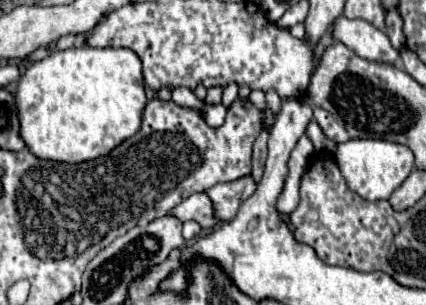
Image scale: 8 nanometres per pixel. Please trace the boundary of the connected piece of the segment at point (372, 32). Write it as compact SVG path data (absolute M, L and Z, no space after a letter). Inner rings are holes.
M338 16L332 22L332 38L372 62L394 64L398 60L398 50L390 44L388 36L366 20Z

